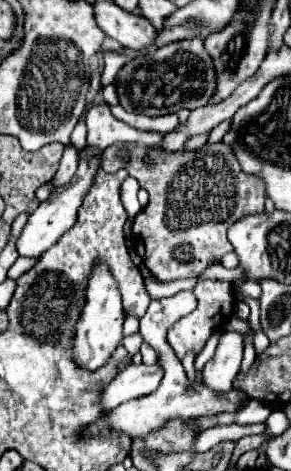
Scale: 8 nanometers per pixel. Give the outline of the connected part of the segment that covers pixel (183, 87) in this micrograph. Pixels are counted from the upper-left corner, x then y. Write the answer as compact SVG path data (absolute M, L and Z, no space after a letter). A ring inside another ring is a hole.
M187 38L165 44L149 54L141 54L129 60L115 78L119 104L127 112L145 116L165 116L179 112L181 108L195 110L205 106L217 90L215 64L203 46L203 38Z

